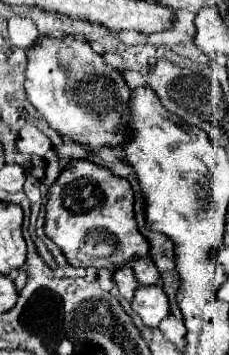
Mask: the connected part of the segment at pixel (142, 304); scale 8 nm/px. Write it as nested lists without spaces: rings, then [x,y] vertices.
[[[148,285],[138,287],[132,299],[132,309],[140,315],[144,325],[158,327],[158,323],[170,313],[166,293],[160,285]]]

